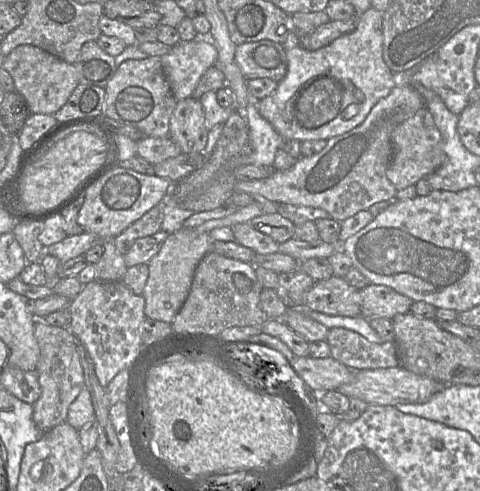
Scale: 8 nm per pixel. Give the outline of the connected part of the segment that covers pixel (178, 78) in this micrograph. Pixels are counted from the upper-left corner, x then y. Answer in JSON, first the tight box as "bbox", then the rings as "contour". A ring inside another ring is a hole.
{"bbox":[161,36,218,101],"contour":[[[197,36],[190,41],[180,41],[170,52],[161,57],[162,68],[177,101],[191,97],[199,79],[211,66],[216,65],[218,52],[207,37]]]}

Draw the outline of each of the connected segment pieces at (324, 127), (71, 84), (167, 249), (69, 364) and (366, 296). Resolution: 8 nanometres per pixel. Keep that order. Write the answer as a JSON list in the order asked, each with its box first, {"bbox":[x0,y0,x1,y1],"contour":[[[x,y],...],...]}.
[{"bbox":[258,7,397,140],"contour":[[[370,7],[357,15],[353,32],[310,51],[290,42],[284,45],[287,72],[276,90],[258,101],[258,111],[283,139],[328,140],[360,125],[373,106],[397,84],[397,75],[383,58],[382,12]]]},{"bbox":[1,45,80,115],"contour":[[[32,45],[14,48],[7,56],[2,57],[1,67],[11,75],[15,91],[25,99],[30,114],[54,115],[80,84],[74,65]]]},{"bbox":[142,228,214,324],"contour":[[[181,228],[169,234],[160,251],[147,263],[148,279],[142,292],[145,299],[145,316],[171,324],[184,304],[191,289],[194,271],[201,259],[211,251],[214,240],[210,233],[197,232],[196,228]]]},{"bbox":[32,320,84,432],"contour":[[[36,320],[34,335],[40,349],[35,373],[41,394],[33,403],[32,419],[36,426],[45,432],[66,421],[70,404],[84,387],[84,378],[77,351],[77,339],[69,328],[51,326]]]},{"bbox":[360,284,413,319],"contour":[[[369,284],[360,290],[361,316],[392,319],[397,314],[410,312],[413,300],[384,285]]]}]

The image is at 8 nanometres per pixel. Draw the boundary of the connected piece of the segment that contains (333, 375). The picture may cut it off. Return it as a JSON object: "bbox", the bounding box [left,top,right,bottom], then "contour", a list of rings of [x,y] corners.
{"bbox":[289,356,354,392],"contour":[[[295,356],[289,361],[296,373],[316,392],[337,390],[354,379],[354,370],[329,356],[314,358]]]}

